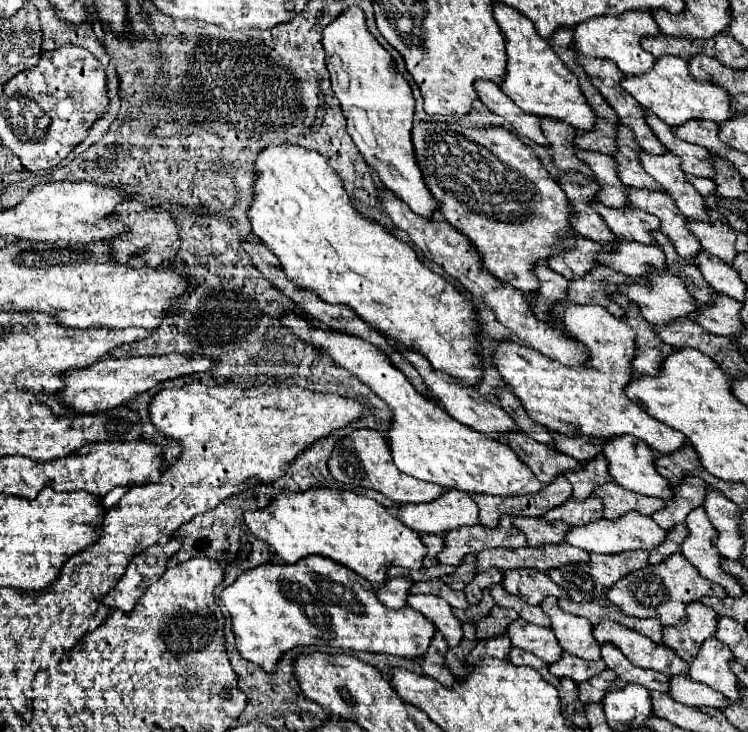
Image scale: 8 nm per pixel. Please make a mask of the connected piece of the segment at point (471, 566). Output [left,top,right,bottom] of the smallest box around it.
[442,556,476,590]

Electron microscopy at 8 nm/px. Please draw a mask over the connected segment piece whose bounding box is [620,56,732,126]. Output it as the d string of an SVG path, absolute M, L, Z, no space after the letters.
M664 56L654 62L654 68L638 74L638 76L626 76L622 78L620 86L634 96L634 100L656 114L660 120L664 120L668 126L680 126L690 118L700 118L700 120L714 120L714 122L724 122L732 116L730 112L730 102L728 94L724 88L710 84L710 82L698 82L688 74L688 64L682 58L676 56Z

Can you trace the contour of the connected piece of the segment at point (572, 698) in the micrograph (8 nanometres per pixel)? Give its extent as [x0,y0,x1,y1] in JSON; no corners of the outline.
[558,678,578,706]

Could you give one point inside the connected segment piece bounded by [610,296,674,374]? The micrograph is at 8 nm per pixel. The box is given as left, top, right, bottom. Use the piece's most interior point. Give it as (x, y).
(650, 350)

